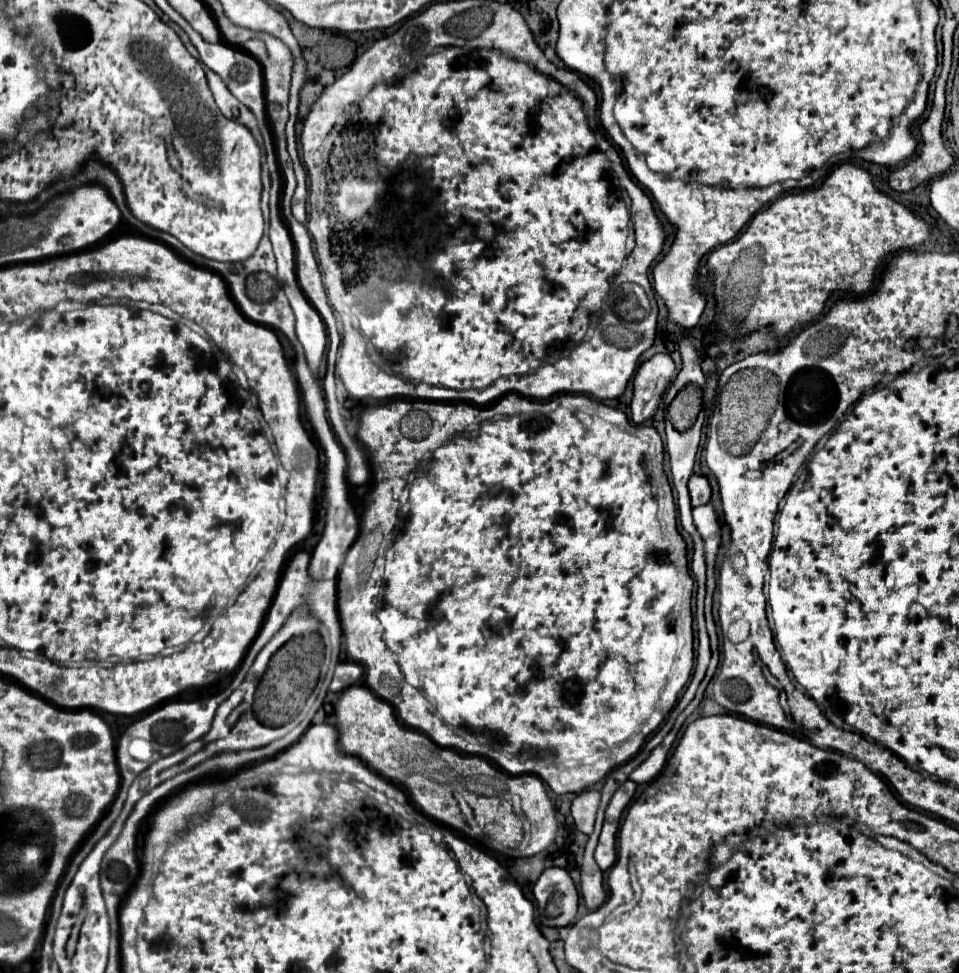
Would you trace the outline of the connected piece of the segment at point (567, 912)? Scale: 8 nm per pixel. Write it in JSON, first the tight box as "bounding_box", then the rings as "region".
{"bounding_box":[533,868,579,928],"region":[[[547,868],[535,882],[533,894],[537,900],[539,922],[543,926],[563,928],[575,918],[579,894],[565,868]]]}

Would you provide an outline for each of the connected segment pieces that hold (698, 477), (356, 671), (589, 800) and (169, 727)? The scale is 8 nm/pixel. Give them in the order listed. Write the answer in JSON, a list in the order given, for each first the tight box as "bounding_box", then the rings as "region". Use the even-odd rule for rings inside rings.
[{"bounding_box":[689,474,711,506],"region":[[[693,474],[689,478],[689,494],[691,494],[691,504],[701,506],[711,500],[711,486],[707,476],[703,474]]]},{"bounding_box":[329,662,363,692],"region":[[[341,662],[337,664],[335,668],[335,676],[333,676],[333,682],[329,686],[331,692],[343,692],[345,688],[357,684],[363,676],[363,666],[357,664],[357,662]]]},{"bounding_box":[571,790,601,834],"region":[[[585,790],[581,792],[571,806],[573,812],[573,820],[575,826],[583,832],[583,834],[591,834],[593,832],[593,824],[595,824],[595,814],[599,808],[599,800],[601,794],[597,790]]]},{"bounding_box":[117,696,221,790],"region":[[[219,696],[205,698],[203,702],[169,702],[169,704],[163,704],[163,706],[155,708],[155,710],[151,710],[149,714],[139,718],[137,722],[133,722],[123,732],[123,736],[119,738],[119,744],[117,744],[117,764],[119,764],[119,772],[121,772],[121,788],[119,790],[129,790],[131,782],[135,780],[135,776],[141,774],[145,768],[149,768],[157,758],[167,756],[167,754],[183,748],[185,744],[201,738],[203,734],[207,734],[209,726],[211,726],[211,720],[213,720],[213,714],[215,714],[219,704],[221,704]],[[133,738],[145,738],[145,740],[151,742],[153,756],[151,756],[149,762],[139,762],[139,760],[129,756],[127,746],[129,746],[129,742]]]}]

